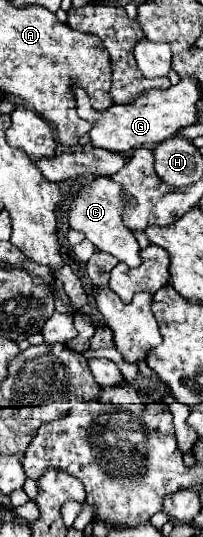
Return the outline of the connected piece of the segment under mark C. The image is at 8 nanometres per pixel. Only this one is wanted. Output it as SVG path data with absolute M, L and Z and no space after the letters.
M97 177L93 183L85 185L77 193L77 197L71 201L69 227L75 231L81 231L99 251L111 253L119 261L127 263L129 267L135 267L141 263L141 257L139 257L139 245L137 245L133 233L121 221L121 213L123 213L125 205L133 205L133 203L121 195L121 185L109 177Z

